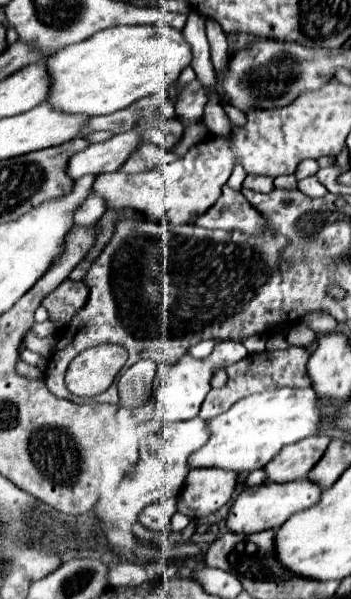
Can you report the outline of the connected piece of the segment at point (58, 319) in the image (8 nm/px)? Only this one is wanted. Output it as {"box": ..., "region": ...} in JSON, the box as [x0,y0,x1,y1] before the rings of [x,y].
{"box":[42,279,90,329],"region":[[[66,279],[56,291],[52,291],[42,305],[50,313],[50,321],[60,329],[72,321],[72,317],[86,305],[90,289],[84,281]]]}

